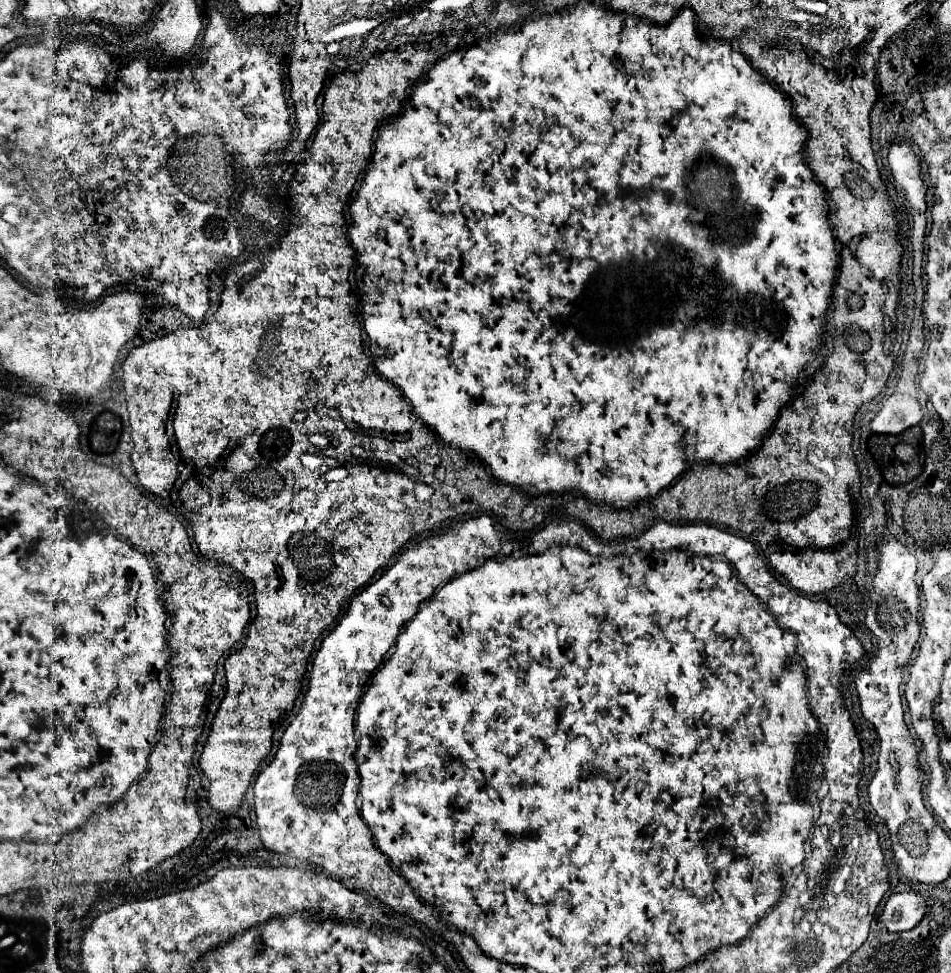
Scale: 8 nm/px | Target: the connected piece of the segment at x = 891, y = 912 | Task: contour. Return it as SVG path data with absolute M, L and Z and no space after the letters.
M910 891L910 893L894 893L886 901L886 907L880 915L880 923L890 933L902 933L914 929L926 913L926 901Z

